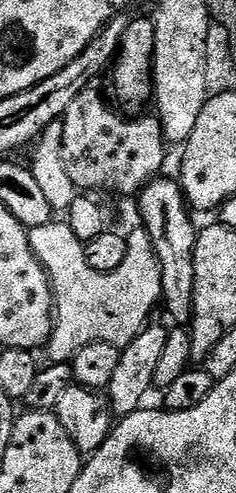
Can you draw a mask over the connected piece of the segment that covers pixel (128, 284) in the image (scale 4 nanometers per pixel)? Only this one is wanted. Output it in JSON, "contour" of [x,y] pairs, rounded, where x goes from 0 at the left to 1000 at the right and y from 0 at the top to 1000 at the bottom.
{"contour":[[[225,452],[195,460],[161,460],[123,471],[119,483],[136,505],[153,511],[153,523],[169,527],[203,566],[220,572],[220,598],[229,604],[229,657],[220,682],[195,694],[203,708],[199,730],[220,736],[288,736],[322,722],[347,704],[364,704],[386,692],[466,696],[496,704],[547,700],[614,659],[631,657],[644,625],[682,617],[695,592],[686,590],[686,550],[678,527],[653,505],[653,493],[623,467],[606,460],[576,460],[564,473],[538,475],[542,515],[479,554],[419,554],[381,542],[381,533],[356,515],[360,491],[335,489],[314,477],[305,462],[284,452]]]}

